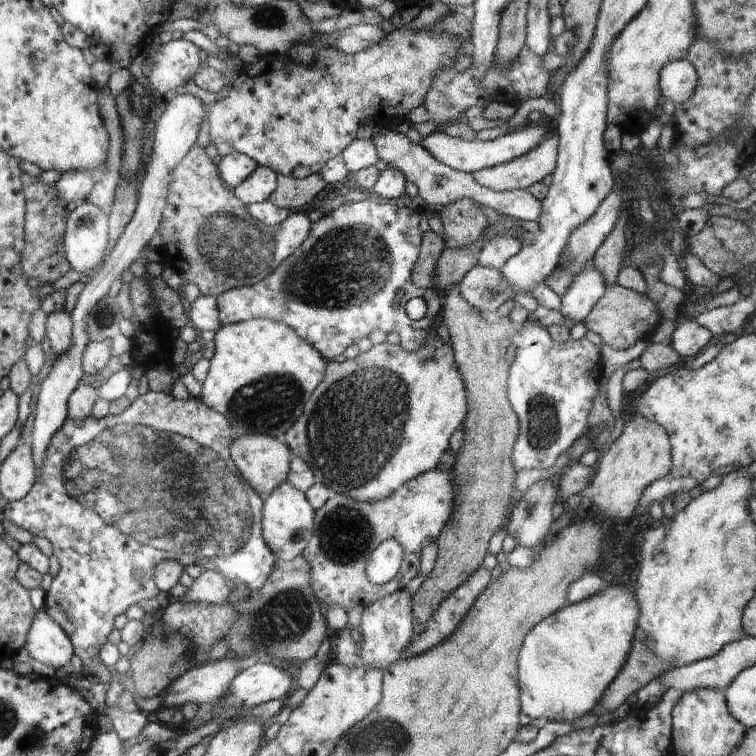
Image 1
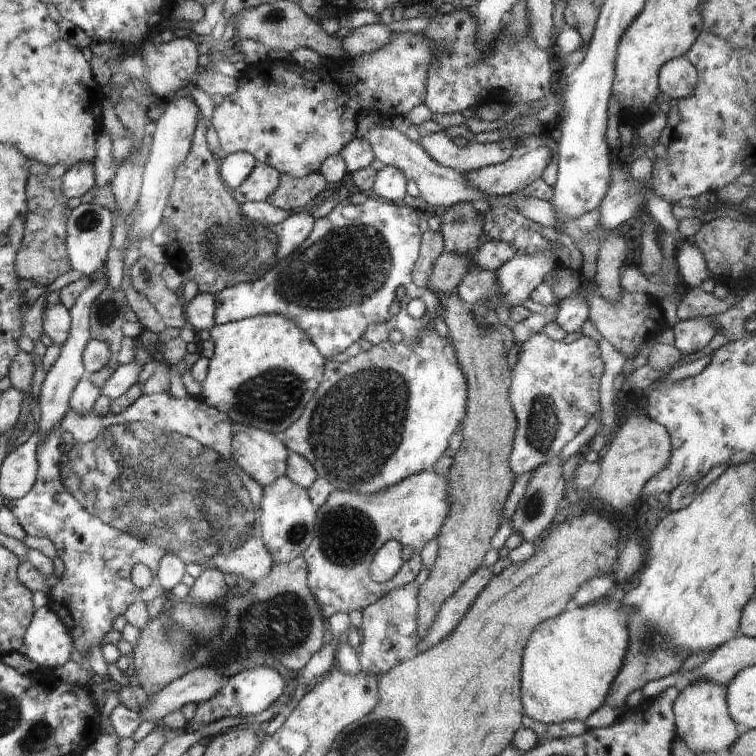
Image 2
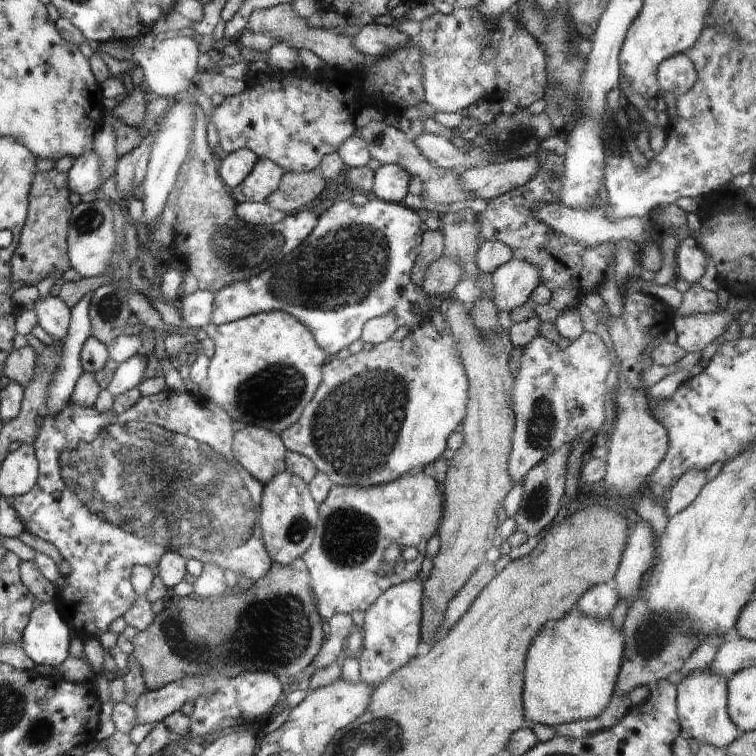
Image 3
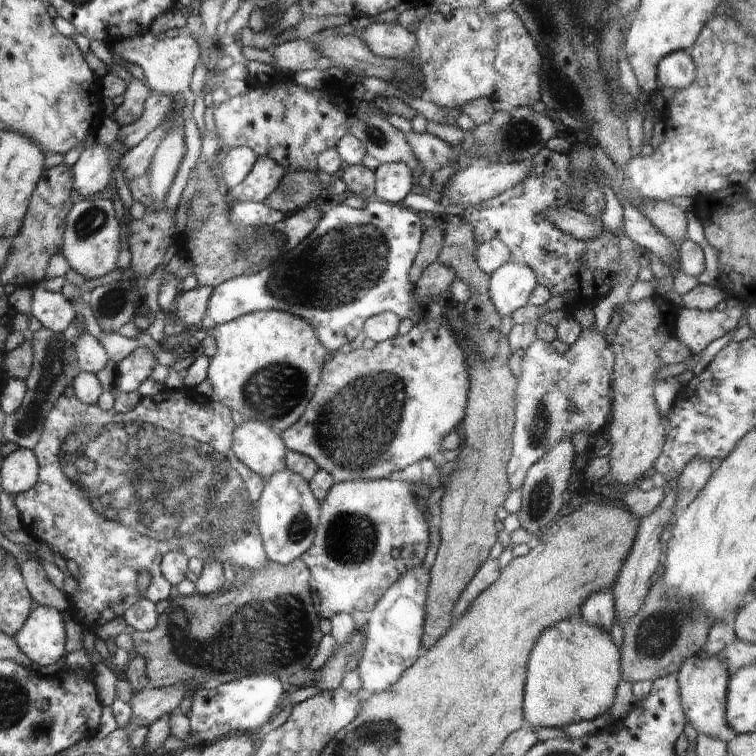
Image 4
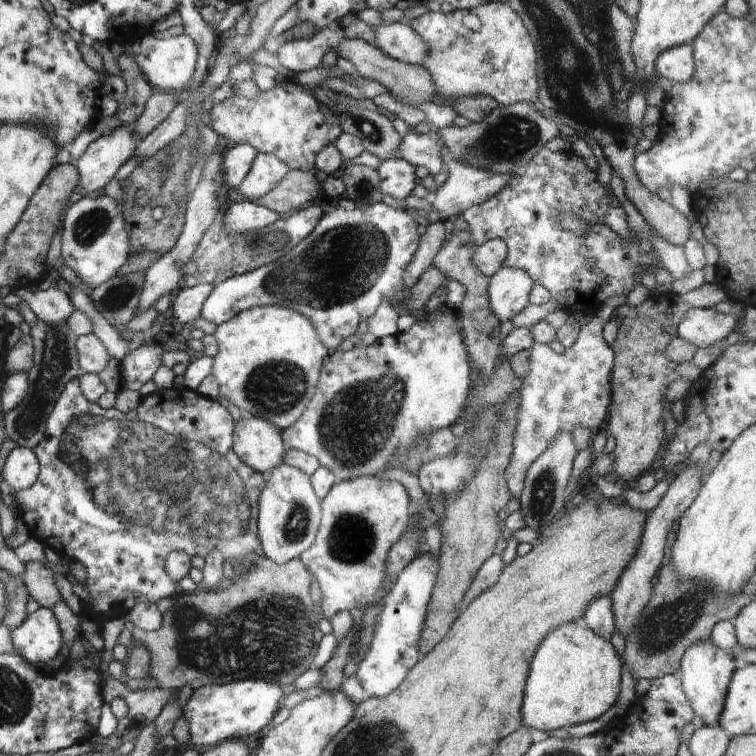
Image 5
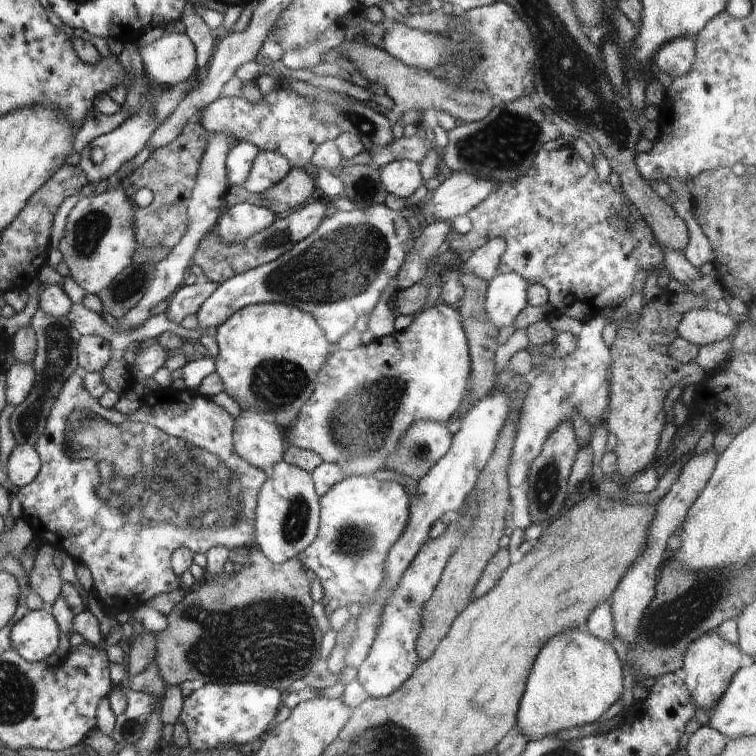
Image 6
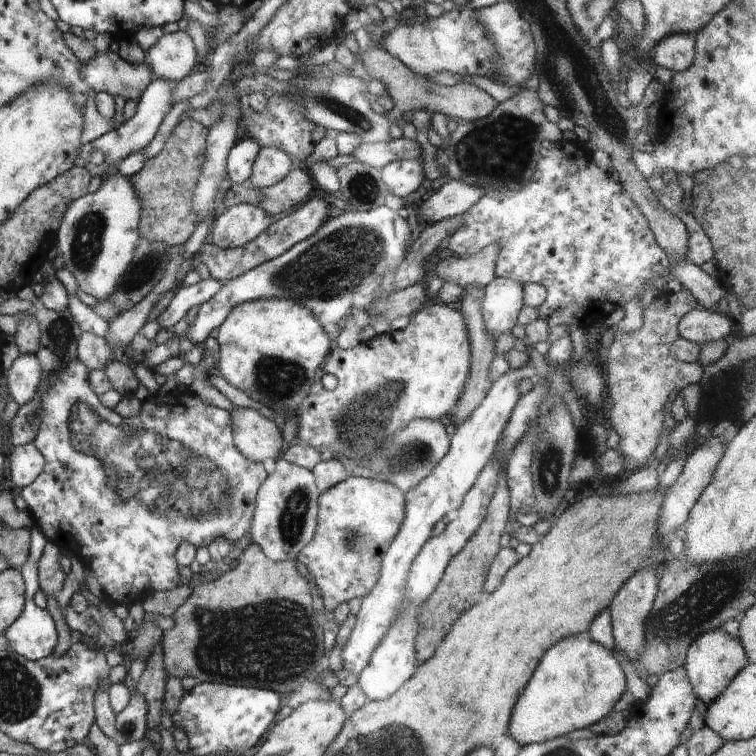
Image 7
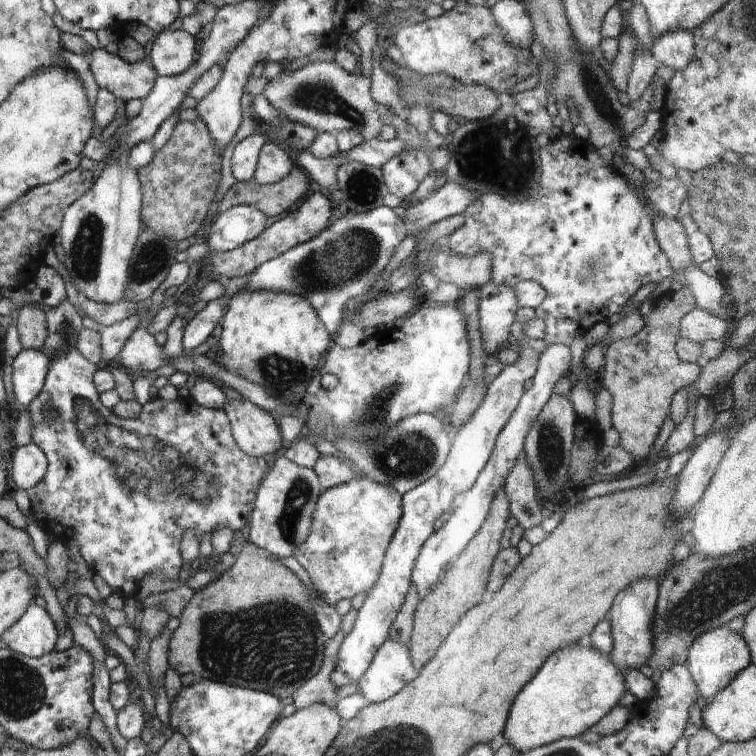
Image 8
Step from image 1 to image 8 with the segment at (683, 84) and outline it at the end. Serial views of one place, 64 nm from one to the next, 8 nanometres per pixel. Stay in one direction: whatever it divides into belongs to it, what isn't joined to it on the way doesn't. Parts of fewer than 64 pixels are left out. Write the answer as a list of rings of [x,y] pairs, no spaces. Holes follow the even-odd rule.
[[[670,29],[654,40],[650,51],[659,64],[666,64],[674,70],[682,70],[693,59],[695,40],[688,29]]]

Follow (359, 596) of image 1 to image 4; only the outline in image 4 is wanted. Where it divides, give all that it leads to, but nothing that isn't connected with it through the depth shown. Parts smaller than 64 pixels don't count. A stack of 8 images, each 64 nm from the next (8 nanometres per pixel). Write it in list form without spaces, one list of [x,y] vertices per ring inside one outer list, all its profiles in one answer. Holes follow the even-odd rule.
[[[414,463],[410,470],[408,478],[398,479],[384,477],[379,479],[364,479],[364,480],[355,480],[354,482],[345,482],[345,483],[334,483],[330,490],[327,492],[326,498],[321,502],[321,513],[319,516],[319,523],[317,526],[317,531],[315,534],[314,542],[312,546],[302,554],[300,557],[305,563],[306,566],[310,569],[310,586],[312,591],[318,592],[320,594],[320,609],[319,614],[321,618],[326,618],[330,620],[333,616],[336,616],[338,613],[352,613],[354,610],[361,610],[364,612],[370,612],[375,604],[382,598],[382,595],[385,593],[385,590],[388,590],[388,587],[391,587],[397,580],[398,577],[409,568],[413,566],[422,564],[424,557],[426,555],[426,549],[429,546],[429,536],[428,531],[428,522],[424,518],[424,514],[418,508],[416,504],[416,494],[421,494],[424,496],[424,500],[427,501],[430,492],[425,488],[425,485],[421,482],[421,468],[419,463]],[[393,548],[401,550],[401,555],[398,558],[391,556],[391,551]]]

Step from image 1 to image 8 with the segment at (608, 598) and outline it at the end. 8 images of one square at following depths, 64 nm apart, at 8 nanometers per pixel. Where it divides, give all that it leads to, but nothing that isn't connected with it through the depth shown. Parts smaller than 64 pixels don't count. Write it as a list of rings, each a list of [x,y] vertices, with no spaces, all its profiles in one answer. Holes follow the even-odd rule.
[[[588,641],[564,647],[546,660],[538,676],[526,684],[511,704],[502,734],[518,753],[564,737],[579,737],[600,722],[624,695],[625,678],[610,656],[602,655]]]

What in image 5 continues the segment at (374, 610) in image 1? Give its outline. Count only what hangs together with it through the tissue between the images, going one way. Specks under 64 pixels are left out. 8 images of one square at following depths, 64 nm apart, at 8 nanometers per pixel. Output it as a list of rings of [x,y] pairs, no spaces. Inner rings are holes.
[[[420,550],[414,560],[394,579],[378,606],[374,634],[364,656],[358,662],[357,673],[363,690],[370,697],[385,697],[396,690],[408,671],[422,658],[418,650],[427,604],[436,582],[439,556]]]

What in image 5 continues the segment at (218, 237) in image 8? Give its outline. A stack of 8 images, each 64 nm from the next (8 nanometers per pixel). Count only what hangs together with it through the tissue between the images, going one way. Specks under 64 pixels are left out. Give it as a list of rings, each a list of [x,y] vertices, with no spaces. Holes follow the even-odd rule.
[[[248,199],[225,206],[223,213],[223,225],[230,235],[261,229],[279,219],[277,212]]]

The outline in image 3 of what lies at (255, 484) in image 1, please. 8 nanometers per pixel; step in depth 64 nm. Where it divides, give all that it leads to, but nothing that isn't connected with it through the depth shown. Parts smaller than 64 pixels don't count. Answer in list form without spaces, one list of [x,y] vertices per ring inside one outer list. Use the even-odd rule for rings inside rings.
[[[245,423],[235,428],[231,452],[263,485],[286,471],[287,451],[281,436],[264,427]]]

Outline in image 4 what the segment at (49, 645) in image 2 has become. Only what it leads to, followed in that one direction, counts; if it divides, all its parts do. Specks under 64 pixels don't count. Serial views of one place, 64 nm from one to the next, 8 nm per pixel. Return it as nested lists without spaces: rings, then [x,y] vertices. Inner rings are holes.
[[[54,607],[36,608],[13,639],[20,650],[40,666],[54,664],[66,654],[64,620]]]

